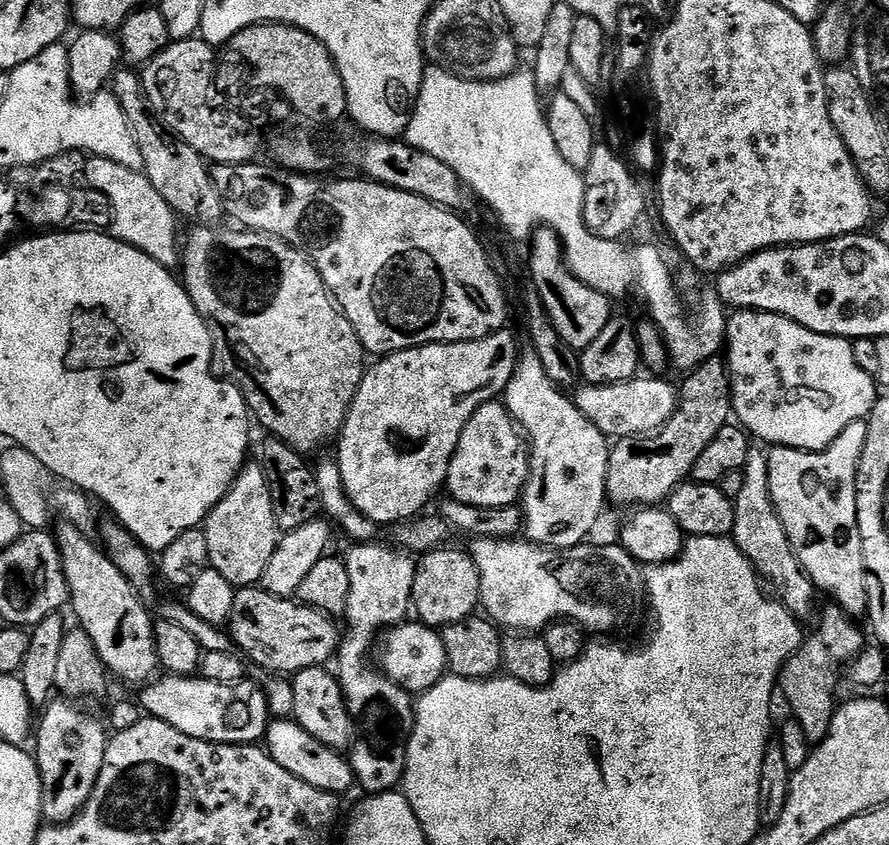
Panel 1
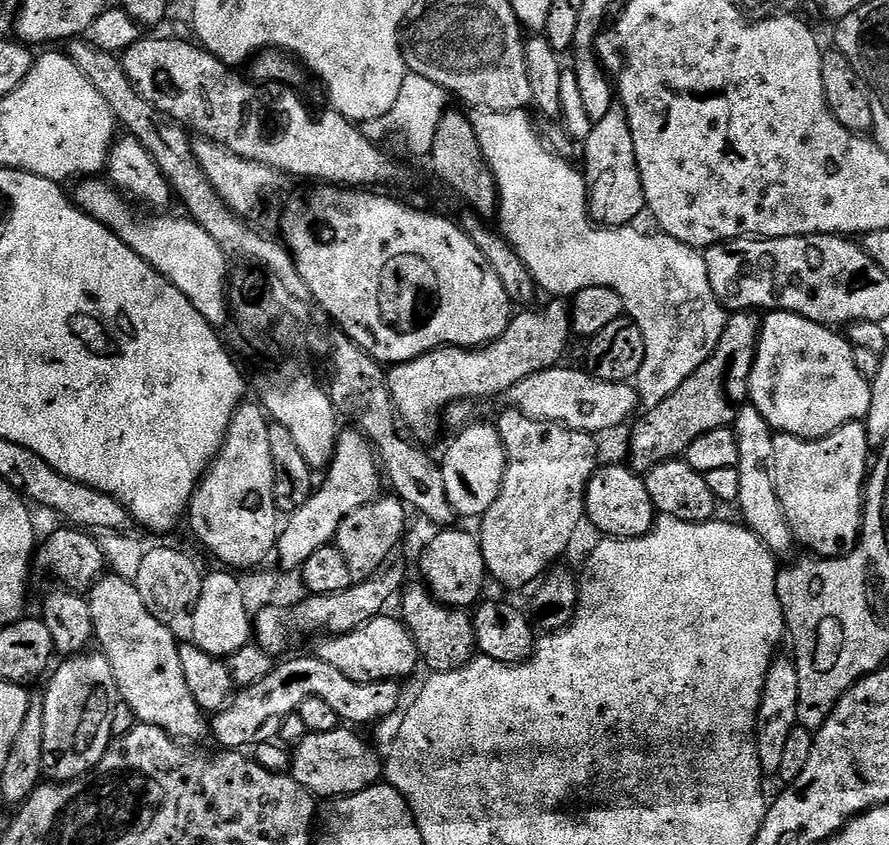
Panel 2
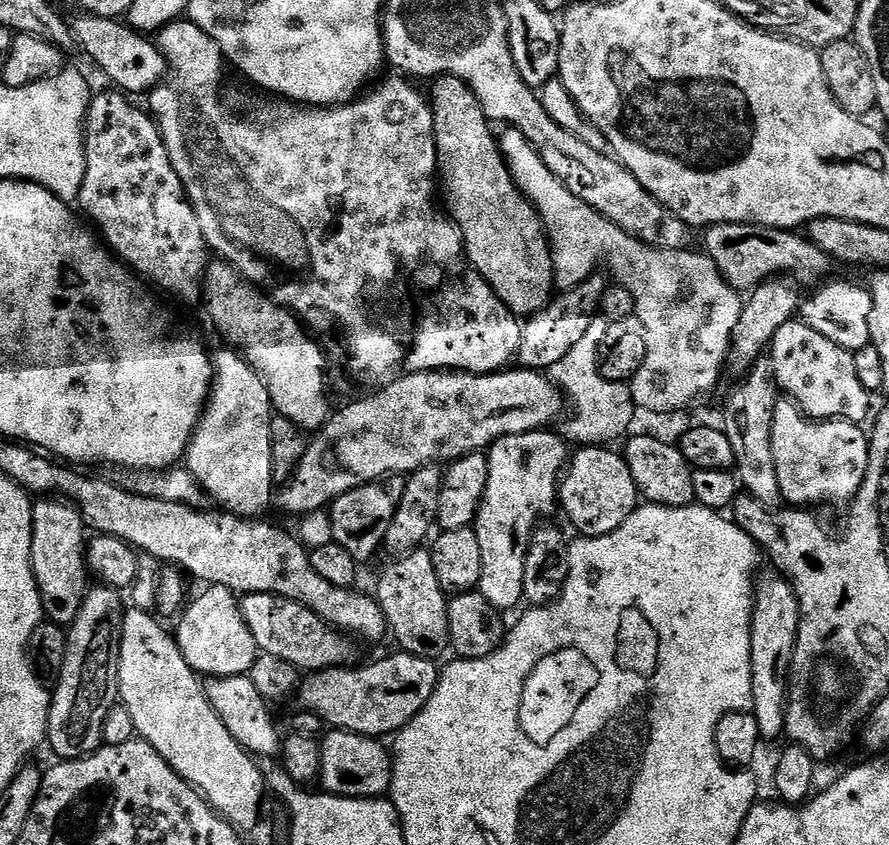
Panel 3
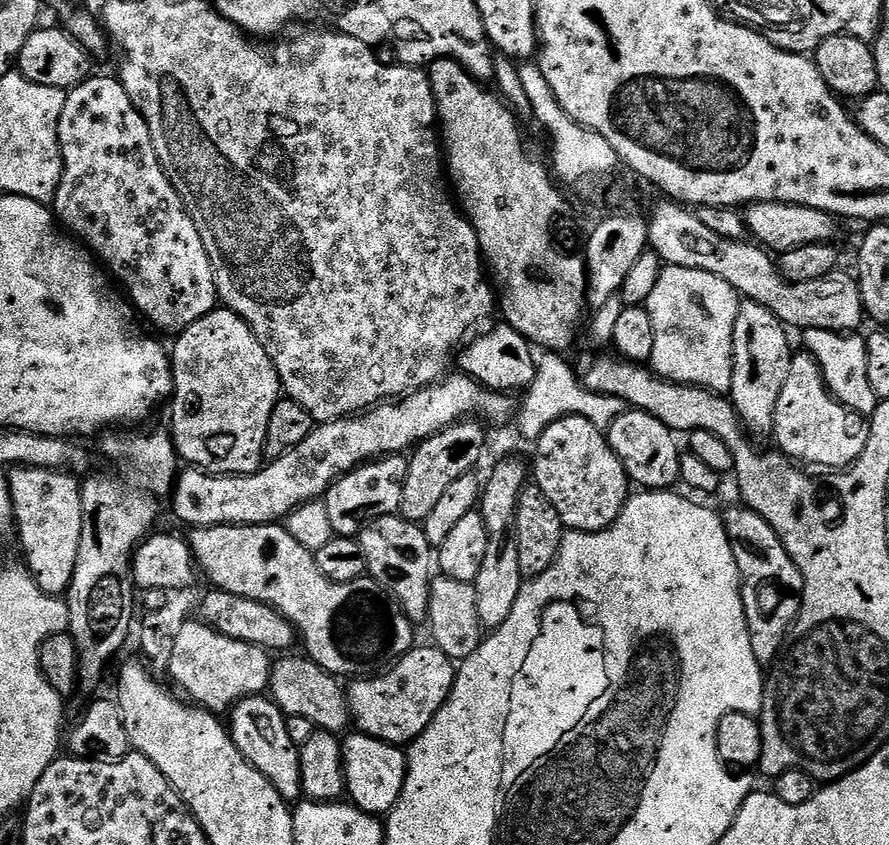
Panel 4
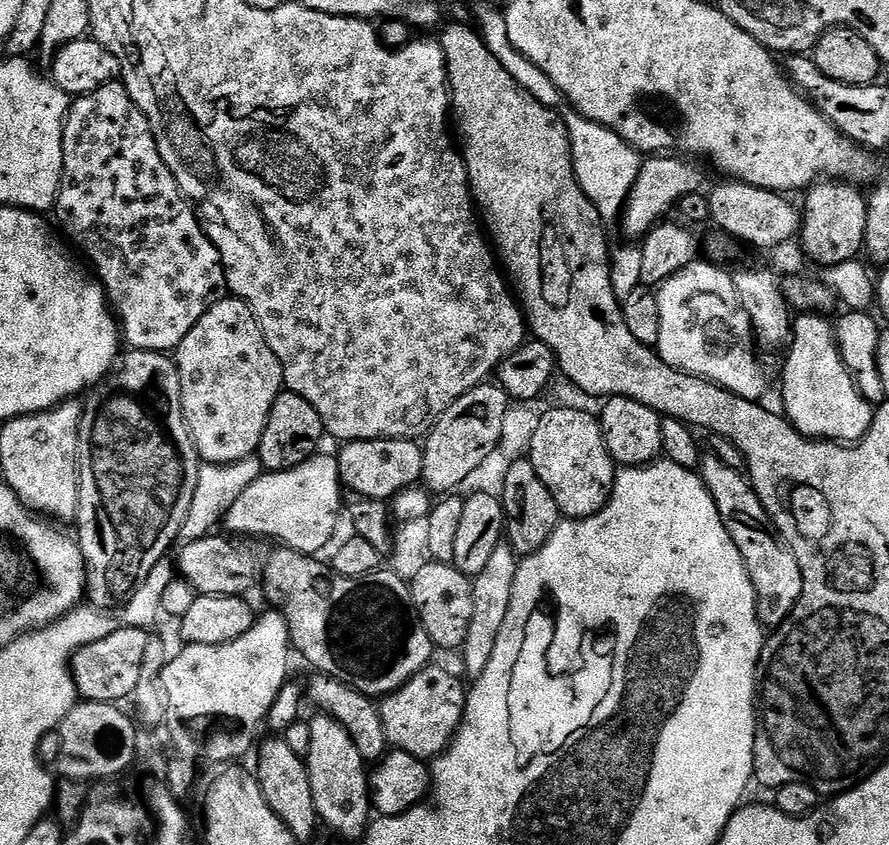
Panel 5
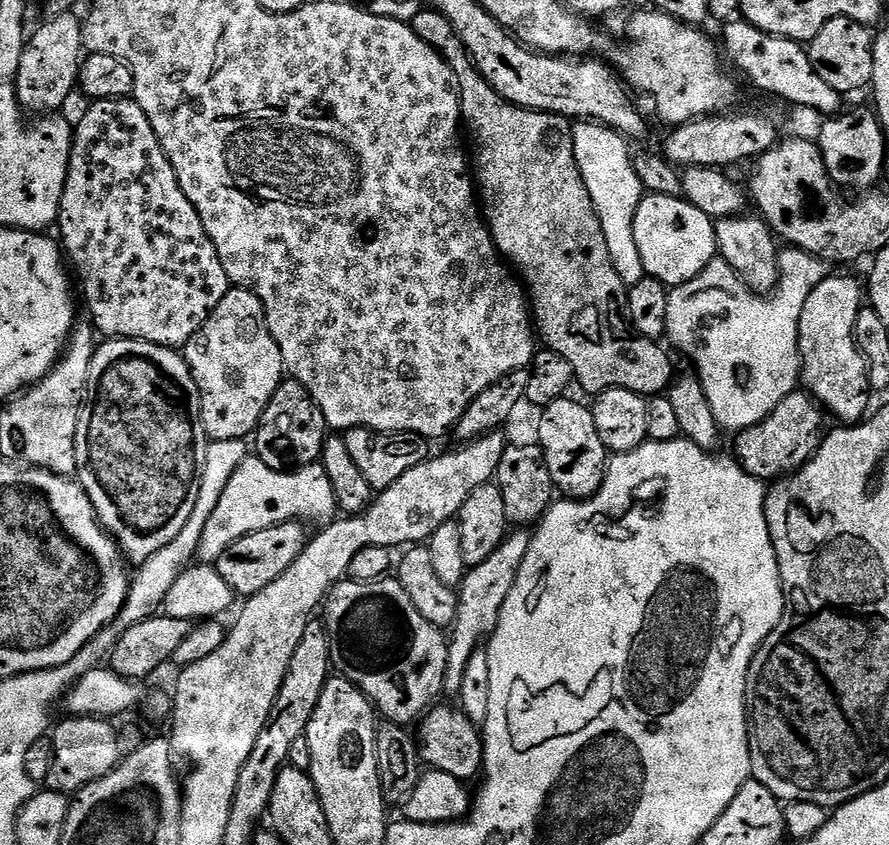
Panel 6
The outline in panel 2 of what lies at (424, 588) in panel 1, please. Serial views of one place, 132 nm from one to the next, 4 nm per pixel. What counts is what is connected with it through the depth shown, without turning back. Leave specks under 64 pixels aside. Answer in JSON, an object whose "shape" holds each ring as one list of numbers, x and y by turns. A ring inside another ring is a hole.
{"shape":[[448,526,437,532,440,533,425,546,420,556,423,583,431,592,432,599,440,604,448,608,471,609,485,595,484,580,489,579,479,535,475,531,463,532,460,526]]}

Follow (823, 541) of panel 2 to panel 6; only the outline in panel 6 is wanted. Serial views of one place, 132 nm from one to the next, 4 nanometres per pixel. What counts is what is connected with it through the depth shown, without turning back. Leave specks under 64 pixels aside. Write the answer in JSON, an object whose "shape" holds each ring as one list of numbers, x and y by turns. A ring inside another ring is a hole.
{"shape":[[829,274,806,298,806,306,802,306,802,318,798,322,798,346,800,347,800,384,825,413,837,416,841,425,858,424,869,415,868,396,868,364,864,355,858,350,854,338,854,322,862,307,862,284,852,276,836,276]]}

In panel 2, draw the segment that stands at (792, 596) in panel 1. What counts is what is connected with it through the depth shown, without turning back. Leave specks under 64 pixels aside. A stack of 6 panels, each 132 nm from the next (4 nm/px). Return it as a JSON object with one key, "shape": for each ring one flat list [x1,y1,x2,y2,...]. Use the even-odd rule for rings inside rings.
{"shape":[[751,402,741,408,734,431,738,438,738,479,739,489,736,504,740,508,739,519,745,528,749,528,751,532,760,539,762,543,777,557,783,558,791,548,794,548,792,531,786,522,786,514,782,510,782,502,778,502,778,494,774,486,774,478,772,477,772,461,776,459,776,451,774,450,774,433,772,427,766,422,766,418,762,418,762,414,758,414]]}

